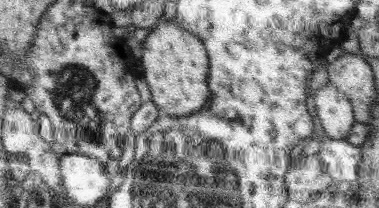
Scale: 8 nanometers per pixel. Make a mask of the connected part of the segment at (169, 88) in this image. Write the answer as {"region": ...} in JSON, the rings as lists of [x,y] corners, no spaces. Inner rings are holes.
{"region":[[[162,18],[153,27],[153,32],[143,43],[140,59],[141,76],[148,83],[151,101],[161,114],[174,117],[191,116],[198,113],[211,98],[208,88],[209,57],[206,48],[198,37],[184,32],[178,21]]]}

